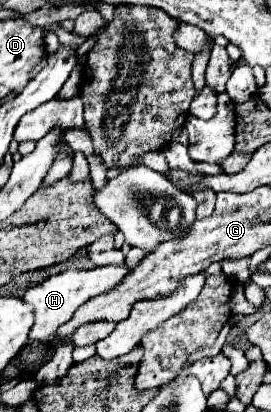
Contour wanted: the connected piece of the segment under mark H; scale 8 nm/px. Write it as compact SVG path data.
M125 264L101 266L101 268L93 268L93 270L65 270L61 274L49 276L47 280L43 280L37 286L31 286L23 296L23 300L29 302L35 312L35 322L33 322L33 328L29 330L29 340L39 340L39 342L49 340L57 332L57 328L61 328L61 324L65 324L73 318L75 310L81 304L85 304L85 300L111 290L125 278L127 272L129 270Z

